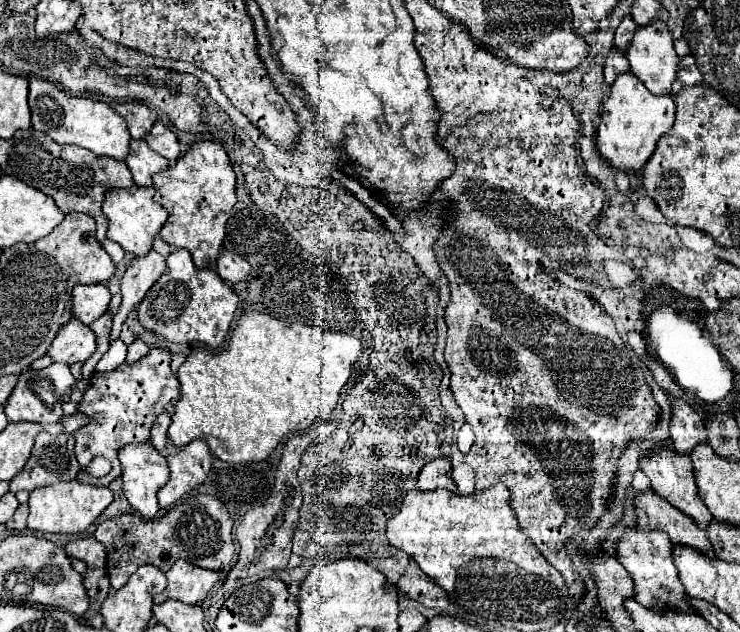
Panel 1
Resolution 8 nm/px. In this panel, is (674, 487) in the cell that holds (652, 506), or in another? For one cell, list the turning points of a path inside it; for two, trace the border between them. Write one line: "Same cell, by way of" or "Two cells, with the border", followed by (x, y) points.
Two cells, with the border (652, 490), (657, 493), (657, 496), (668, 501), (670, 505), (673, 505), (679, 512), (691, 517), (691, 520), (695, 522)

